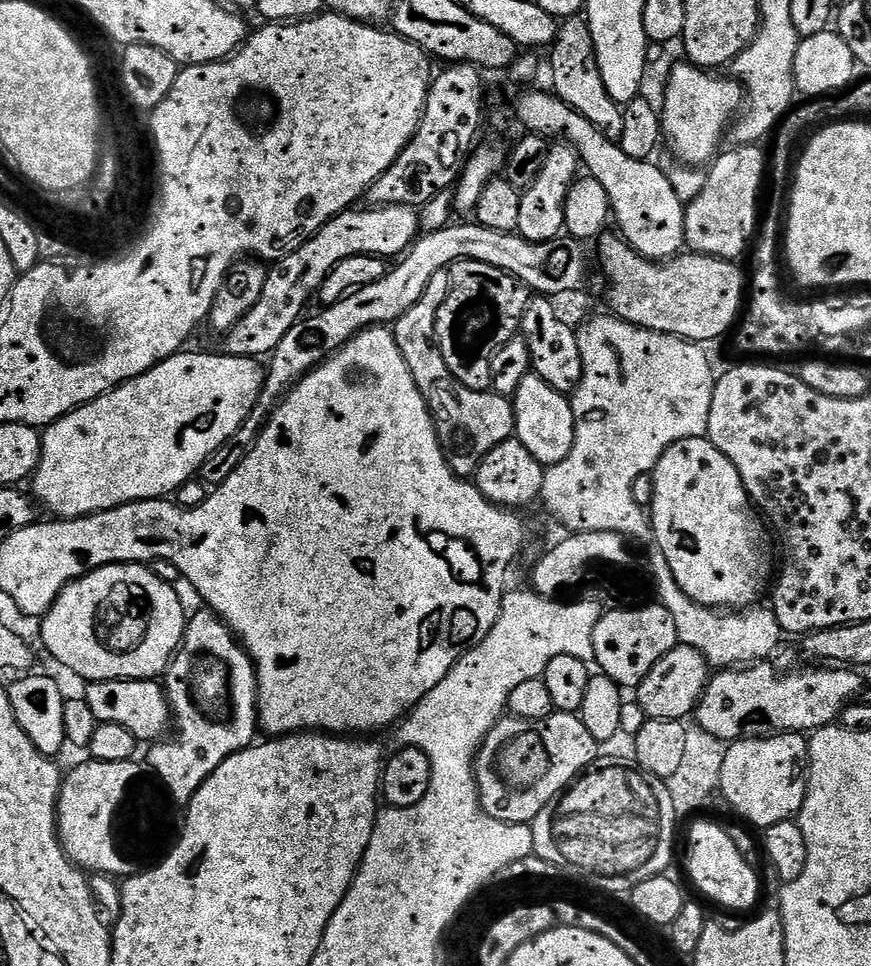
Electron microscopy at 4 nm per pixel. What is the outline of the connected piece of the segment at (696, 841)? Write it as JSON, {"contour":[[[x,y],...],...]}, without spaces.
{"contour":[[[697,819],[688,832],[688,872],[696,888],[724,908],[752,908],[760,896],[760,880],[738,845],[724,828],[708,820]]]}

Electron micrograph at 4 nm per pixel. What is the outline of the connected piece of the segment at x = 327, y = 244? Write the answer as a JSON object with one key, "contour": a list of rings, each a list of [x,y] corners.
{"contour":[[[404,204],[364,206],[361,212],[339,212],[316,236],[309,238],[301,248],[286,258],[275,261],[268,268],[266,290],[262,298],[254,302],[254,310],[238,322],[223,337],[223,351],[230,356],[264,358],[271,354],[290,328],[305,315],[308,299],[320,291],[322,282],[342,262],[342,258],[354,258],[358,254],[400,258],[411,249],[421,235],[420,214],[415,207]]]}

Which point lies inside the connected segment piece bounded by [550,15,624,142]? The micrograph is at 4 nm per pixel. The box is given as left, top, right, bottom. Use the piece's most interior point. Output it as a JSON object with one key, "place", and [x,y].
{"place":[576,80]}

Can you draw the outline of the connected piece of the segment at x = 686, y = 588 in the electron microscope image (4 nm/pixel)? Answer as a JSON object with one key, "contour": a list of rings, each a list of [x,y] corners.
{"contour":[[[703,436],[680,440],[662,454],[651,477],[654,502],[650,509],[650,523],[654,544],[666,558],[678,586],[682,586],[682,590],[704,608],[743,610],[759,605],[764,583],[768,579],[769,583],[774,576],[772,544],[768,541],[769,529],[749,500],[742,478],[738,470],[734,470],[730,458]]]}

